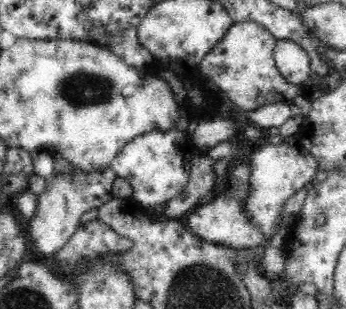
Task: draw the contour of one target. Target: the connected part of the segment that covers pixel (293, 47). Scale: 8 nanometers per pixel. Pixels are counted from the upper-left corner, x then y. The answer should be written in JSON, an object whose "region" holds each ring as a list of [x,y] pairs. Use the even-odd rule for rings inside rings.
{"region":[[[289,39],[277,40],[274,61],[288,85],[303,85],[313,72],[310,55],[298,43]]]}

